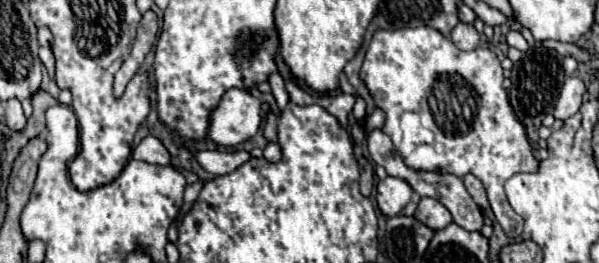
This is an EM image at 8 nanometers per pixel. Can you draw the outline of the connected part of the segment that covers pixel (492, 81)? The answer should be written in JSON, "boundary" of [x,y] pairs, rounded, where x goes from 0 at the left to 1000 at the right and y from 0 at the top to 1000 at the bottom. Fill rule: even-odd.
{"boundary":[[[716,99],[673,106],[673,114],[656,114],[656,122],[633,114],[626,122],[616,167],[599,297],[609,312],[616,357],[623,365],[626,403],[636,411],[646,441],[639,502],[649,510],[653,525],[659,525],[663,502],[669,517],[669,490],[673,510],[683,510],[689,502],[689,487],[696,487],[696,464],[699,464],[696,433],[699,433],[706,479],[726,510],[726,563],[733,563],[726,570],[726,646],[756,662],[763,677],[773,677],[776,662],[796,669],[813,722],[813,753],[826,814],[826,837],[836,852],[836,867],[853,913],[866,913],[873,829],[846,776],[840,700],[856,662],[896,654],[900,608],[893,601],[893,570],[886,563],[880,532],[876,479],[863,456],[850,395],[846,350],[840,342],[840,259],[830,213],[813,183],[773,198],[750,144],[736,137],[730,114]],[[673,426],[696,426],[696,433],[676,433],[666,487],[666,449]]]}

